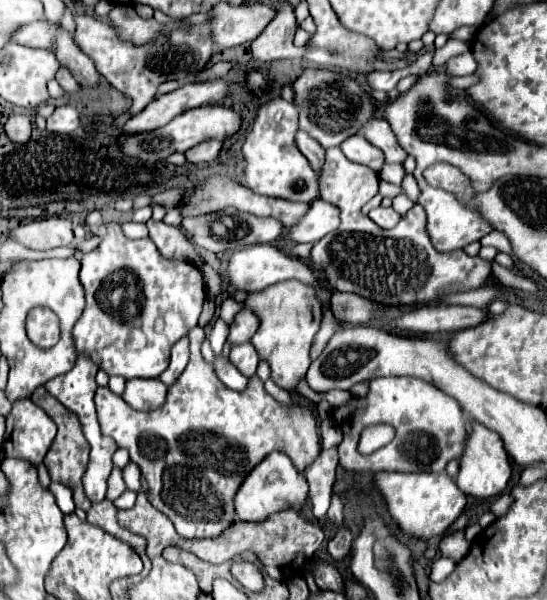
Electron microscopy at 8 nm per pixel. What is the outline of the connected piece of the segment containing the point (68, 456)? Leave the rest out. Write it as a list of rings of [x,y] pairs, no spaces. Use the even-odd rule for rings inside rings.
[[[40,386],[38,390],[34,390],[32,402],[34,402],[36,406],[40,406],[40,408],[56,422],[56,426],[58,426],[58,434],[56,434],[56,438],[54,438],[54,442],[52,442],[46,458],[44,458],[44,464],[46,464],[46,468],[48,468],[48,472],[50,472],[50,478],[52,478],[54,482],[60,482],[60,484],[68,486],[68,488],[72,490],[72,494],[74,494],[74,504],[76,504],[76,508],[82,508],[84,512],[88,512],[88,510],[90,510],[90,500],[86,498],[86,494],[84,494],[84,490],[82,490],[80,478],[82,478],[82,474],[84,474],[84,470],[86,470],[86,462],[88,462],[88,452],[90,452],[90,448],[88,448],[88,442],[86,442],[86,438],[84,438],[84,434],[82,434],[82,430],[80,430],[78,416],[72,414],[68,408],[64,408],[44,386]]]

